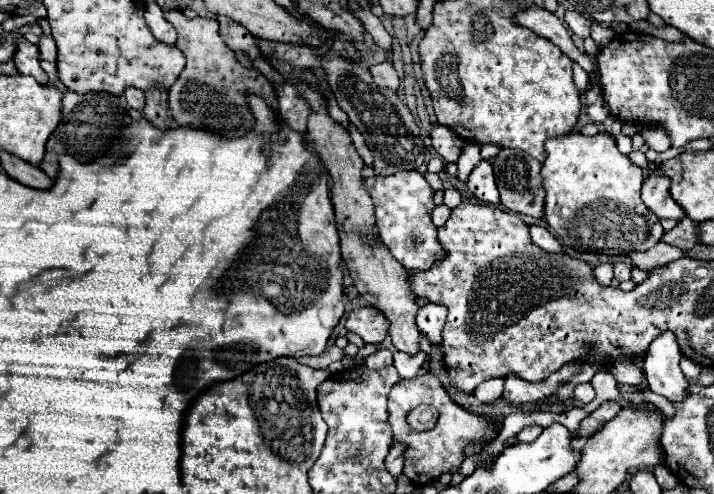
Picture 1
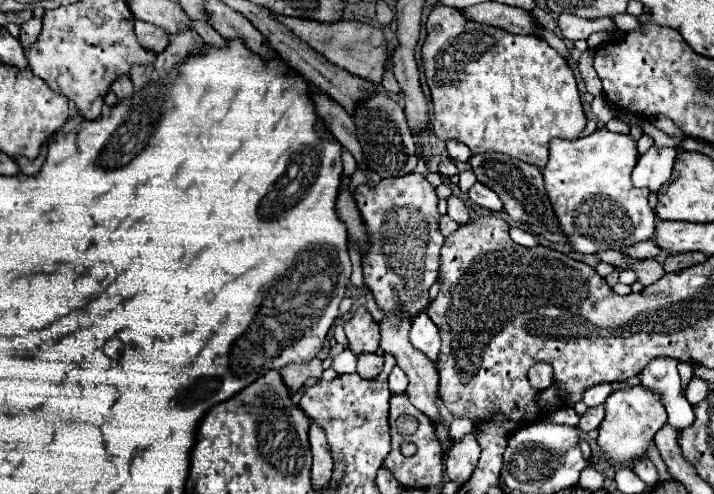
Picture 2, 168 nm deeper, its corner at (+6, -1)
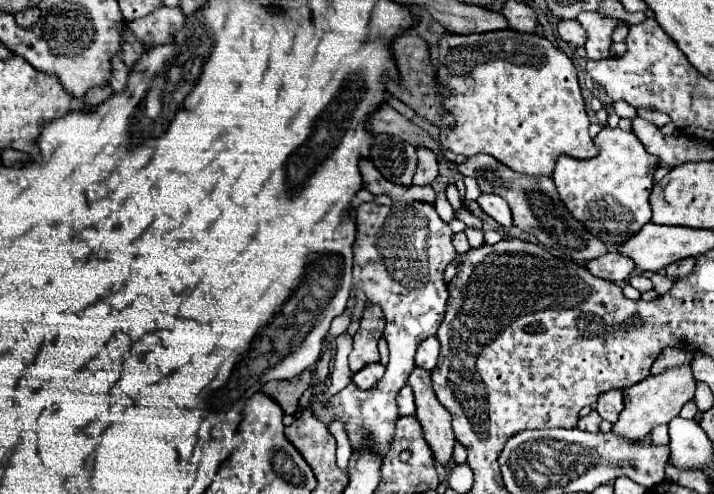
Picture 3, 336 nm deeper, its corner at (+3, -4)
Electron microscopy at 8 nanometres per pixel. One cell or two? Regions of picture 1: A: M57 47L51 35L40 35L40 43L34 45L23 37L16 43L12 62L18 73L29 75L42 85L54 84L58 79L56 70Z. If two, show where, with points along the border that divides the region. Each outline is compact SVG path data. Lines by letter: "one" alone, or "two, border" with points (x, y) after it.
A: two, border (37, 45), (39, 64), (50, 82)

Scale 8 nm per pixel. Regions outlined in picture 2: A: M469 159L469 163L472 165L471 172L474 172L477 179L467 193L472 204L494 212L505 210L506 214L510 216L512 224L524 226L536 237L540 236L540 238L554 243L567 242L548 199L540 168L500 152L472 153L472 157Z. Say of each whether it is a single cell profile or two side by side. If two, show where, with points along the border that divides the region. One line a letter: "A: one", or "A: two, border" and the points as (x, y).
A: two, border (477, 181), (479, 180), (484, 183), (497, 195), (503, 209)

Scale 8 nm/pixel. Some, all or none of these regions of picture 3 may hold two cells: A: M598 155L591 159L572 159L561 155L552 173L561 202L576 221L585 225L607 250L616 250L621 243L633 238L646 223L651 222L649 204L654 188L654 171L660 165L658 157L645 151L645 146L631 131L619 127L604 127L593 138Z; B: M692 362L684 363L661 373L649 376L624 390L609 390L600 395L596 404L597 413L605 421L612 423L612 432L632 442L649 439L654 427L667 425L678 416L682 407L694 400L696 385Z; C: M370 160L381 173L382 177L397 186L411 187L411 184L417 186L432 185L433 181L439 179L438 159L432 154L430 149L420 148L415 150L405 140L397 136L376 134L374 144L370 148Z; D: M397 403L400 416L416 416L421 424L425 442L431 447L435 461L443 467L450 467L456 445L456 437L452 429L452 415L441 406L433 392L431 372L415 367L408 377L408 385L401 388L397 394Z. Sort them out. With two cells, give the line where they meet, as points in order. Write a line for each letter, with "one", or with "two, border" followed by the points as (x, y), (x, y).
A: one
B: two, border (622, 390), (623, 407), (618, 415), (618, 419), (613, 424)
C: two, border (416, 150), (417, 162), (412, 183)
D: two, border (408, 385), (413, 393), (416, 415)

